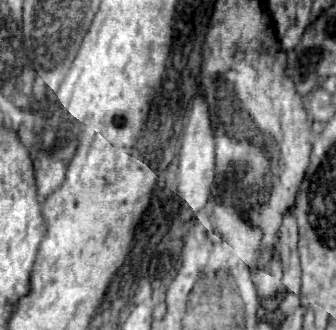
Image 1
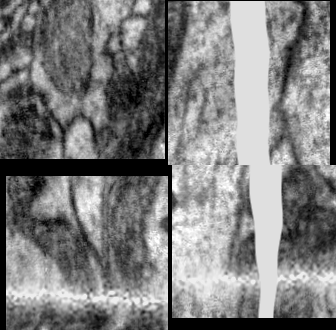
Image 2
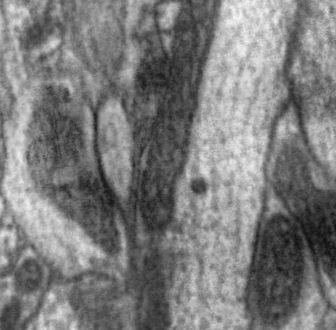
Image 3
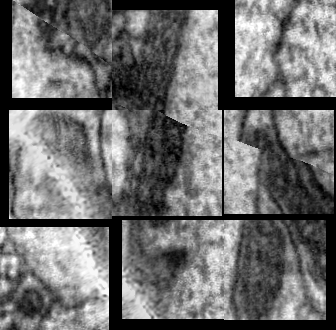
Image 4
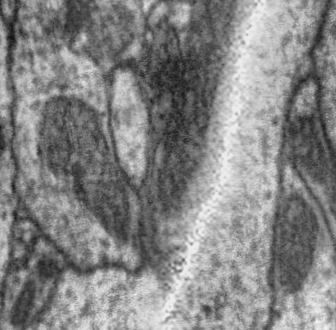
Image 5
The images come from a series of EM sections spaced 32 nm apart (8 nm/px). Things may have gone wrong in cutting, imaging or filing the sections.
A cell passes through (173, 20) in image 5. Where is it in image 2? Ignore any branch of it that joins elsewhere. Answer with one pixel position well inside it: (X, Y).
(133, 30)

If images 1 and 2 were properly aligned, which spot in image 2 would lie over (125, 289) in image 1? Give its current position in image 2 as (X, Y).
(155, 59)

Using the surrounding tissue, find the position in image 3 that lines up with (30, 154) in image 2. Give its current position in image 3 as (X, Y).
(61, 139)

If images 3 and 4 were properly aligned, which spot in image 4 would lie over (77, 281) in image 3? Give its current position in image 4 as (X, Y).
(78, 310)

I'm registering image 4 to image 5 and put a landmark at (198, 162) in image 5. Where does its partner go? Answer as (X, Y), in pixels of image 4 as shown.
(174, 170)

